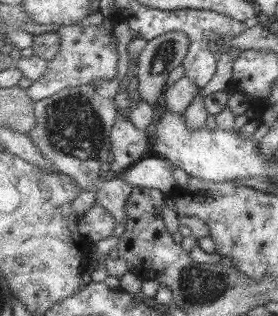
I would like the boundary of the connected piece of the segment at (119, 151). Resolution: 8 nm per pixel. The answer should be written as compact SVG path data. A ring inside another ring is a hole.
M117 113L117 122L111 134L113 142L111 165L116 167L119 172L123 172L135 161L143 158L143 154L149 152L151 127L152 122L146 130L137 130L129 122L127 116Z

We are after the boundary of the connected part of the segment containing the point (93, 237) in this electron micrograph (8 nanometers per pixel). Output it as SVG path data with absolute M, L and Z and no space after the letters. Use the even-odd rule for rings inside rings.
M95 201L93 205L80 216L80 232L91 242L96 243L99 240L105 240L112 236L117 228L117 220L105 208Z

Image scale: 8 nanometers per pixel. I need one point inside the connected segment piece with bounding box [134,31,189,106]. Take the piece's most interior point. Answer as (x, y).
(161, 54)

